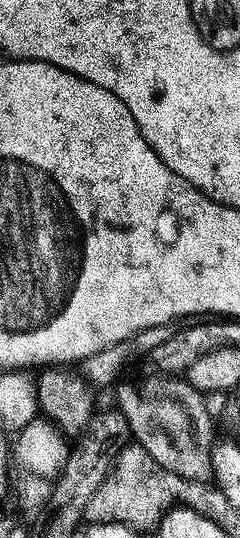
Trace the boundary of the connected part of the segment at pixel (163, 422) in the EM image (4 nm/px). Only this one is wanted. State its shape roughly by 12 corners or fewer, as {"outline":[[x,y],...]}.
{"outline":[[178,376],[117,387],[133,441],[209,483],[214,422]]}

